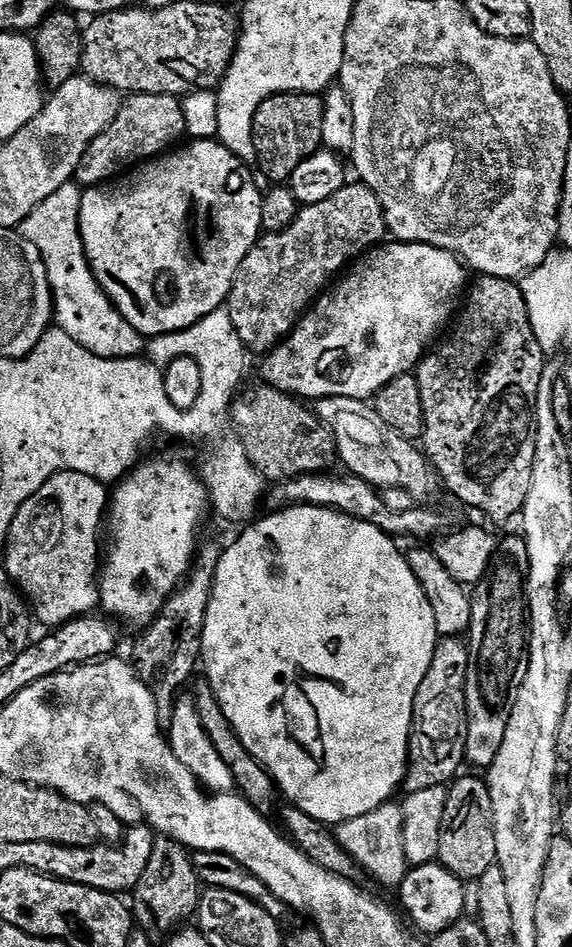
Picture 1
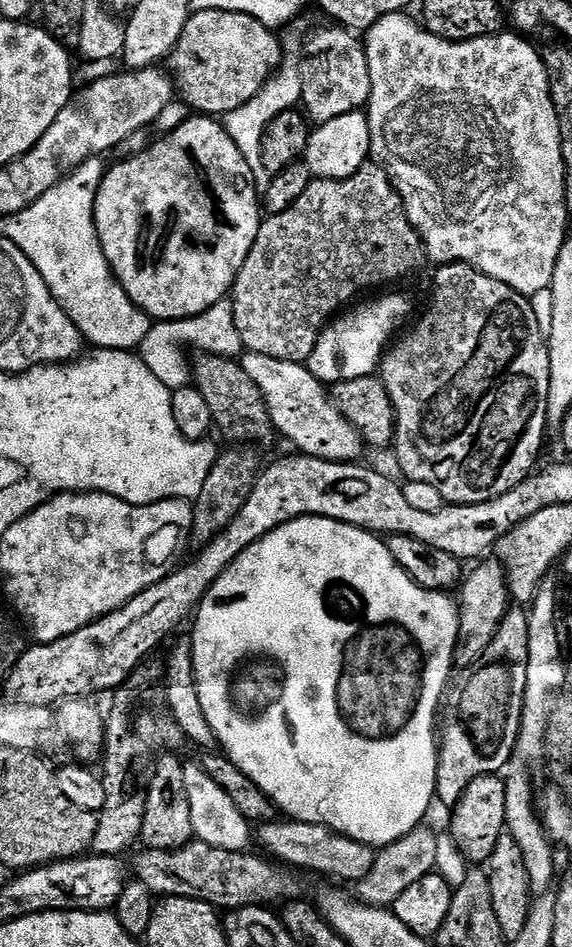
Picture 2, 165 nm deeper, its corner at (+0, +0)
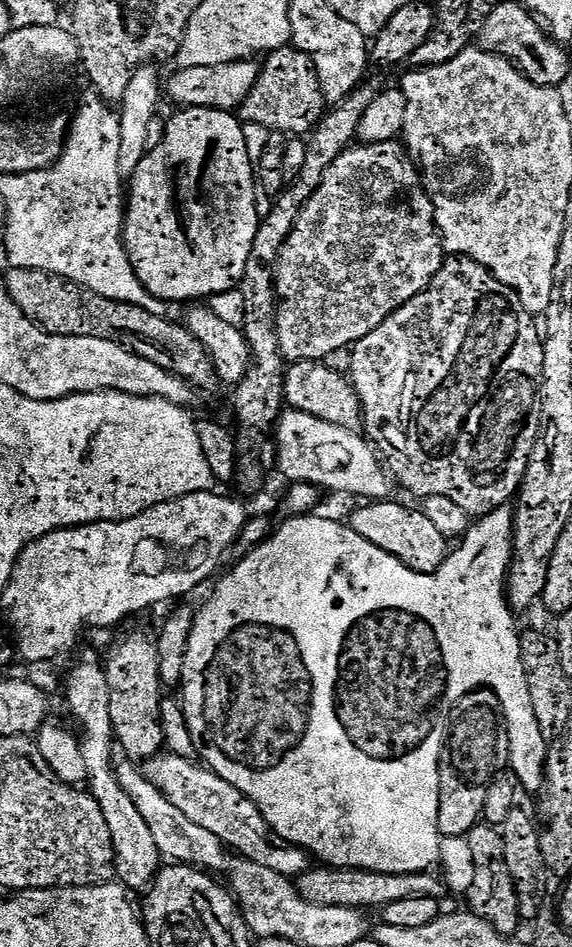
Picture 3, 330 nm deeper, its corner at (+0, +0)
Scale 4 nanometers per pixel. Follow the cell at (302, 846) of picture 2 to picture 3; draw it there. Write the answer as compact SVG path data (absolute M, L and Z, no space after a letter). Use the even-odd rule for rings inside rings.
M159 754L153 756L146 764L148 781L164 795L164 797L178 810L182 810L194 823L204 830L209 830L216 837L224 841L229 849L235 850L250 862L258 862L258 866L266 866L275 876L297 878L310 868L310 857L303 848L293 848L291 844L275 842L271 844L260 833L263 816L252 800L246 799L230 783L218 778L215 772L191 759ZM200 767L200 768L199 768ZM260 827L260 828L259 828Z

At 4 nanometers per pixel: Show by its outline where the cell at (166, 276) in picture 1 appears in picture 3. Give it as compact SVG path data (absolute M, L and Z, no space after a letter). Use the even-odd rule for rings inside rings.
M184 108L177 112L180 113L165 126L164 137L161 138L160 144L153 143L144 153L137 167L130 172L132 189L128 192L128 208L126 204L126 211L122 216L122 245L128 262L140 285L161 302L200 300L203 296L204 300L235 289L238 281L243 277L244 268L248 265L252 243L258 234L262 219L262 212L256 209L256 196L252 193L254 164L250 159L250 152L248 156L248 144L244 141L245 129L241 121L231 111L219 108Z

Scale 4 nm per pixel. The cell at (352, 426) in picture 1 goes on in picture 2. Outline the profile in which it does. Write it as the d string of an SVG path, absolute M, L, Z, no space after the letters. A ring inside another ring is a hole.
M245 351L242 363L246 374L254 378L258 390L268 407L272 427L293 444L297 453L319 460L356 462L366 452L360 431L336 409L329 389L304 364L282 362L266 354Z

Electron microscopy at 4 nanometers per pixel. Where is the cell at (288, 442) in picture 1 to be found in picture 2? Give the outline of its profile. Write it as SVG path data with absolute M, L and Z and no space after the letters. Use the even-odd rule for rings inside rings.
M200 354L191 361L191 379L194 387L206 398L215 431L221 432L228 442L240 446L261 446L274 437L272 419L266 402L250 374L246 374L243 363L222 356Z

